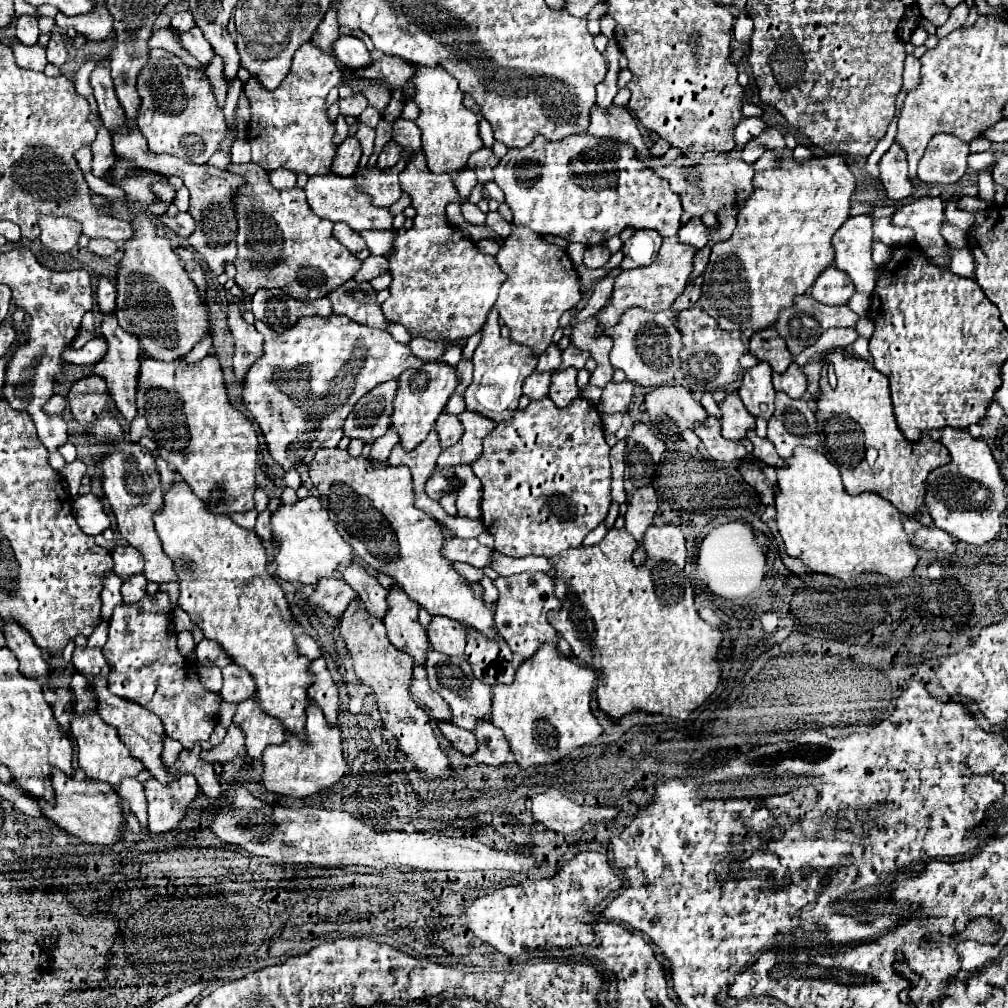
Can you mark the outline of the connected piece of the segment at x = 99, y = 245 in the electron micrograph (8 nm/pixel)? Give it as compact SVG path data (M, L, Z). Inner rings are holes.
M90 240L88 250L92 250L98 256L112 256L114 252L118 252L118 244L108 242L108 240Z

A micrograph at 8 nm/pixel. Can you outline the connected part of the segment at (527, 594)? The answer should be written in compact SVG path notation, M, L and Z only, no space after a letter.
M522 572L520 576L508 576L502 578L498 576L494 580L494 586L500 592L500 598L496 602L496 630L498 634L508 642L510 650L518 654L522 660L530 658L540 642L552 642L556 644L556 630L548 624L546 612L548 610L558 610L560 602L554 596L552 590L552 578L544 572Z

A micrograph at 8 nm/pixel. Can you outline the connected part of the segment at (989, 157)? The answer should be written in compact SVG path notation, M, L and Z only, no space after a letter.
M986 150L986 152L978 152L978 154L970 154L968 156L968 166L972 170L986 170L990 168L990 164L996 162L996 152Z

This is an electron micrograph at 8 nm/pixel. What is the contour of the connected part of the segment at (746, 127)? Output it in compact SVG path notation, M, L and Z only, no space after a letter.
M742 118L740 124L734 128L736 148L742 150L744 144L746 144L748 140L752 140L754 136L758 136L764 128L766 128L766 122L762 122L760 118Z

